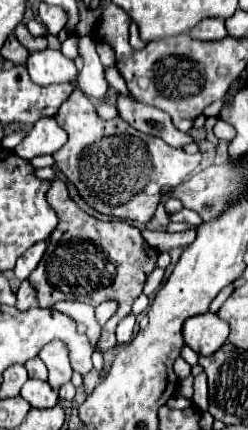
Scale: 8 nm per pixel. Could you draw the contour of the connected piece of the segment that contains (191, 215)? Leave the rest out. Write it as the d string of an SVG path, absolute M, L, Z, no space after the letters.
M183 208L183 210L177 212L177 214L171 214L169 220L171 220L171 222L185 222L185 224L191 224L191 226L199 226L199 224L203 222L201 216L199 216L195 210L189 210L189 208Z

